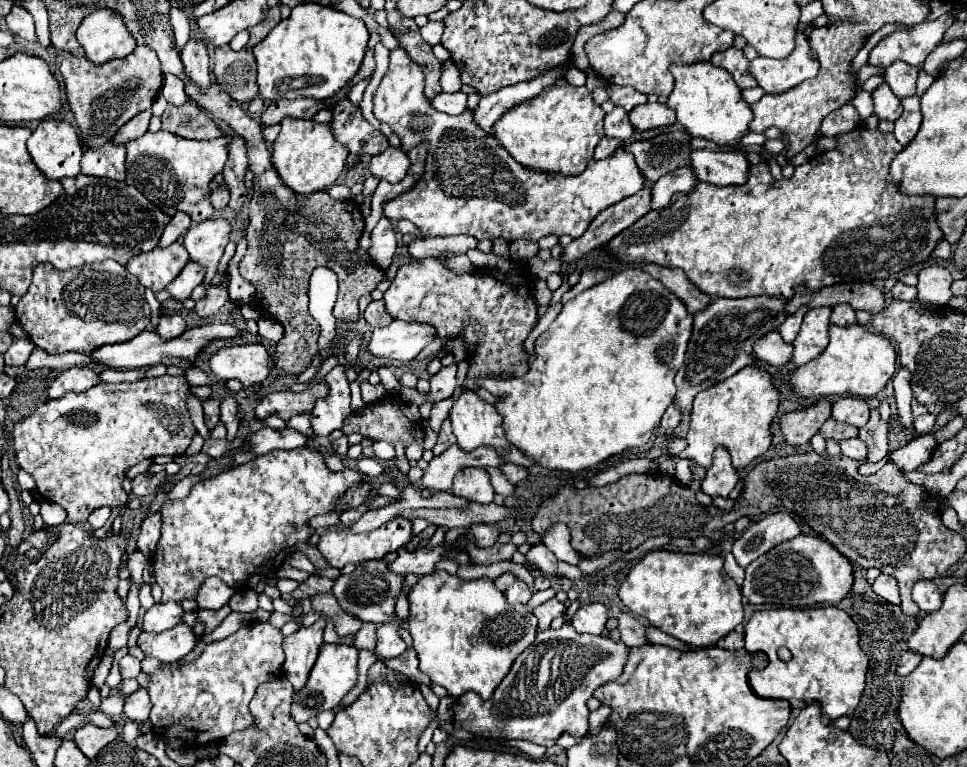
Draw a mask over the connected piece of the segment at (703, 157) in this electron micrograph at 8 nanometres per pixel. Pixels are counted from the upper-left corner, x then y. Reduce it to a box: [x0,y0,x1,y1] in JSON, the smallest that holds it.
[691,150,751,186]

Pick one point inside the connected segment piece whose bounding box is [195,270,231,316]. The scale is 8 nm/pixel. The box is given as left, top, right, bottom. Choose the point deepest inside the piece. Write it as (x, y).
(216, 296)

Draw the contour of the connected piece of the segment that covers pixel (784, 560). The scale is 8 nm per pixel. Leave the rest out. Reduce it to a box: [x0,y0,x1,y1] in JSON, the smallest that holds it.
[743,536,853,608]

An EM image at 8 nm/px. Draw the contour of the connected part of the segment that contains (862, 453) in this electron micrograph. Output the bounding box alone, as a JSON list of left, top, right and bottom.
[841,438,867,460]

